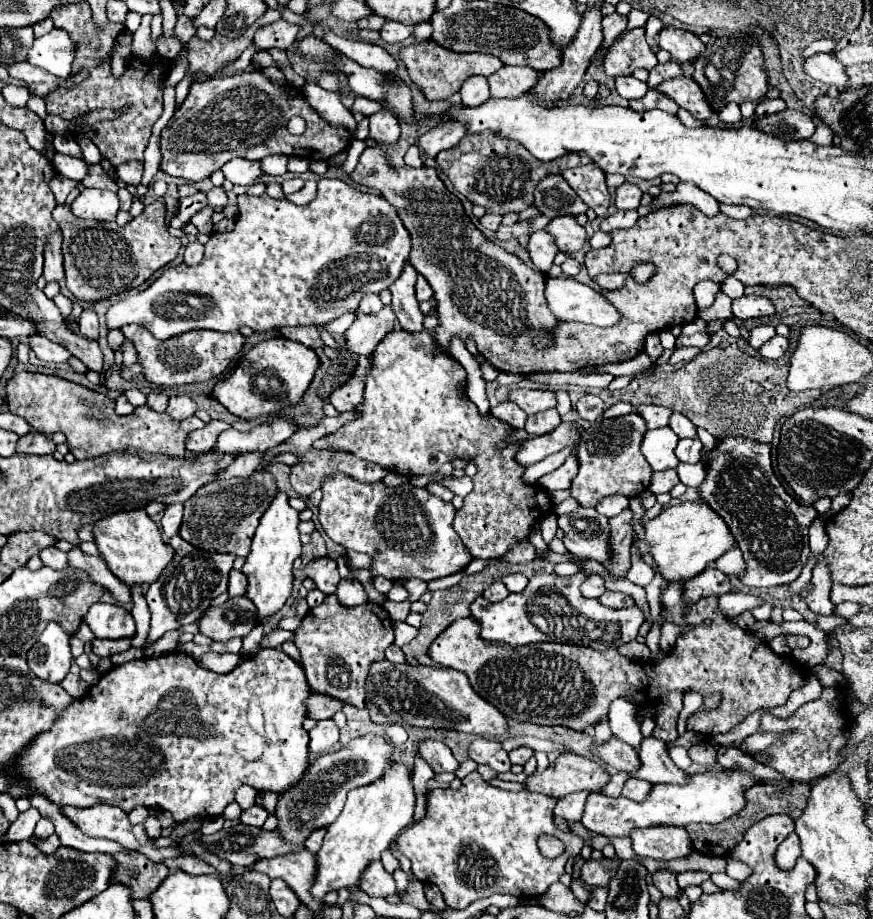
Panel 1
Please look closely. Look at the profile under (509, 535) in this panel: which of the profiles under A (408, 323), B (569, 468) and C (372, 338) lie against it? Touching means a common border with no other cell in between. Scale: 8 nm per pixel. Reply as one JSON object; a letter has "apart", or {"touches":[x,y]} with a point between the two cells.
{"A":{"touches":[411,332]},"B":{"touches":[543,487]},"C":{"touches":[384,338]}}

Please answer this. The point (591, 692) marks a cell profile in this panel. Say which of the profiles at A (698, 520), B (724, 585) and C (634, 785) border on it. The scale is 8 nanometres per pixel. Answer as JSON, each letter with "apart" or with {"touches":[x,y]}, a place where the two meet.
{"A":{"touches":[675,580]},"B":{"touches":[699,598]},"C":"apart"}

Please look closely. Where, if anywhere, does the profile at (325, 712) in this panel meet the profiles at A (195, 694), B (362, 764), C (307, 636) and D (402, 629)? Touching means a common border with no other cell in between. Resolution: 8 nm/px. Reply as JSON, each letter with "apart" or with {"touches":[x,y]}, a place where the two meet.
{"A":{"touches":[307,703]},"B":"apart","C":{"touches":[331,696]},"D":"apart"}

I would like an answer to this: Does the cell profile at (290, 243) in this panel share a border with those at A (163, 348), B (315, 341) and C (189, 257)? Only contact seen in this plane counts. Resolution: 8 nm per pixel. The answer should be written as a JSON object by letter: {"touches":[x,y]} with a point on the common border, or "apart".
{"A":{"touches":[177,334]},"B":{"touches":[299,325]},"C":{"touches":[199,262]}}

